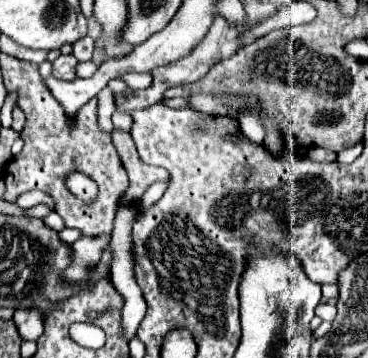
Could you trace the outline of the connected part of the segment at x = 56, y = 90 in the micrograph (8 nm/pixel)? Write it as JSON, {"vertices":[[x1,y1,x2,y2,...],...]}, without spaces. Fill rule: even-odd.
{"vertices":[[99,70,87,80,63,82,53,76,45,78,47,88,55,96,55,100,59,100,59,104,63,106,63,110,67,112,67,118,75,118,79,108,87,104,93,96,97,96,101,88,105,88,105,82,107,82,107,76,99,76]]}

